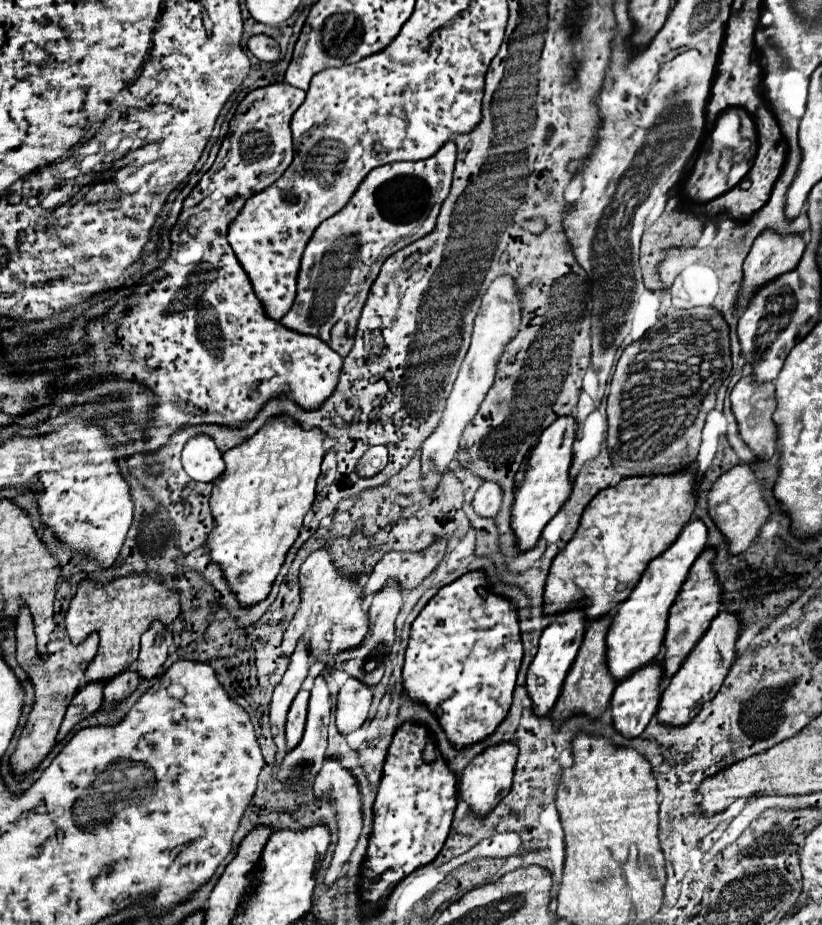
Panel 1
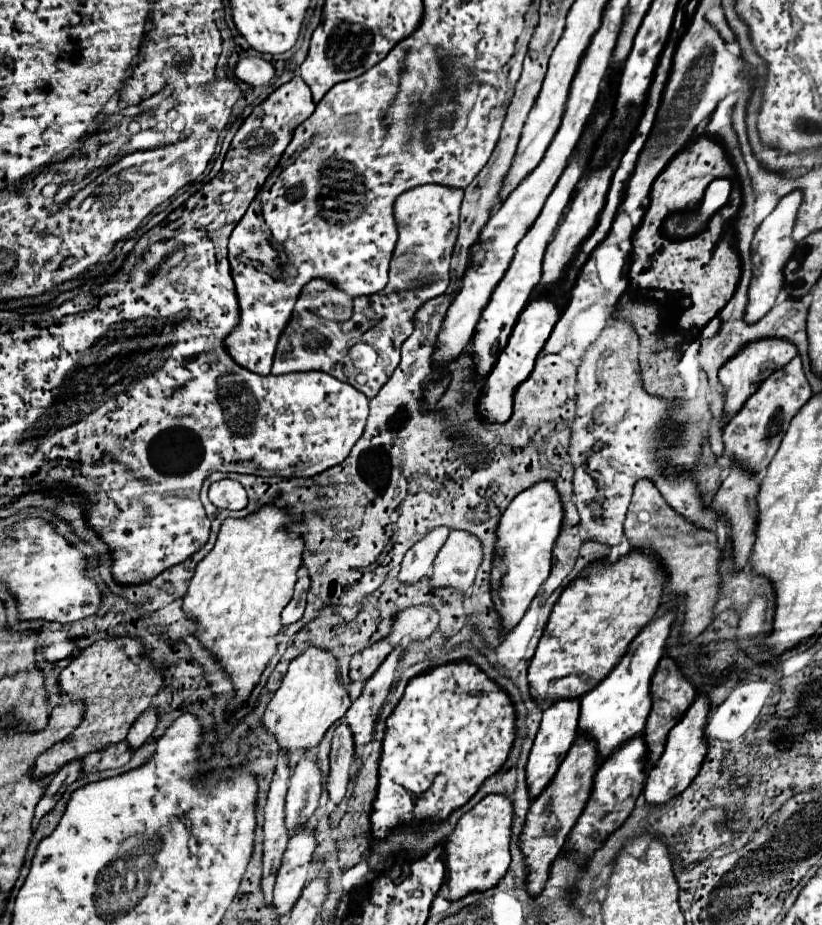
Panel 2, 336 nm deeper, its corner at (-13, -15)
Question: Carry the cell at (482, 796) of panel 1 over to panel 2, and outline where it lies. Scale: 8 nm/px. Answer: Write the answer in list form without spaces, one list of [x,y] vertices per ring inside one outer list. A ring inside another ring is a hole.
[[[488,795],[484,797],[474,809],[464,813],[452,831],[452,835],[444,843],[444,865],[446,865],[446,881],[448,881],[448,901],[458,901],[474,891],[488,891],[500,883],[500,879],[506,875],[506,869],[510,865],[510,827],[512,827],[512,803],[504,795]]]

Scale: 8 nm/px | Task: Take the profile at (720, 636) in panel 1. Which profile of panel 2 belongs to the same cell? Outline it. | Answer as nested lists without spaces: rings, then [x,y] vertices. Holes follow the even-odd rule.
[[[700,695],[690,705],[690,709],[682,717],[682,721],[670,731],[668,741],[666,741],[666,749],[664,749],[660,761],[650,769],[650,773],[646,777],[644,797],[646,797],[648,803],[654,803],[654,805],[668,803],[676,795],[680,795],[692,783],[692,779],[698,775],[700,765],[702,765],[702,761],[706,757],[706,749],[708,749],[708,743],[702,739],[702,729],[706,725],[708,713],[710,713],[710,703],[708,703],[706,695]]]

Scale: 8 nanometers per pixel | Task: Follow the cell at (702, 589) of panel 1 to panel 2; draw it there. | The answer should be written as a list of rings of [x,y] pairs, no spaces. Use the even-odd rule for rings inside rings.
[[[664,657],[654,671],[654,677],[652,677],[652,683],[650,683],[650,695],[652,695],[652,711],[650,711],[650,717],[646,721],[646,729],[642,733],[642,737],[646,741],[646,749],[648,749],[646,769],[650,769],[658,763],[658,759],[664,751],[664,743],[666,743],[666,737],[668,737],[670,729],[684,717],[688,707],[694,703],[696,691],[694,691],[694,687],[690,687],[690,683],[686,681],[686,677],[678,669],[678,665],[670,657]]]

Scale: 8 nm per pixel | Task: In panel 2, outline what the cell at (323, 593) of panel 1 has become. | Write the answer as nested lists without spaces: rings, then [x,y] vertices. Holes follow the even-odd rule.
[[[316,647],[306,649],[300,659],[294,659],[282,681],[282,687],[274,693],[262,717],[262,727],[274,735],[280,751],[286,753],[290,767],[304,751],[312,751],[320,745],[324,733],[346,715],[350,707],[350,697],[336,675],[336,659],[330,653],[318,651]],[[302,751],[302,753],[296,753]]]

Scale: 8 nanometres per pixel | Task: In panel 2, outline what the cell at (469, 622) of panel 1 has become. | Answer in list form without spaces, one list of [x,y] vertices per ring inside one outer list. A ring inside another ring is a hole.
[[[468,661],[448,663],[414,677],[386,719],[378,789],[372,801],[374,841],[406,825],[442,823],[480,789],[506,761],[514,741],[514,707],[506,691]]]

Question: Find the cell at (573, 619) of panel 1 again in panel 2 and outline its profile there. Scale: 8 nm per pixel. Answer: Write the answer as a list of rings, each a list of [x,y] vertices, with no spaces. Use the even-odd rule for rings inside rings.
[[[578,699],[556,701],[552,707],[544,709],[542,723],[540,723],[540,729],[534,739],[534,747],[530,751],[528,765],[526,765],[526,785],[528,785],[530,801],[534,801],[542,793],[542,789],[550,783],[550,779],[556,775],[562,759],[566,757],[568,749],[572,747],[572,743],[576,739],[576,731],[578,731],[578,715],[580,715],[580,701]]]

